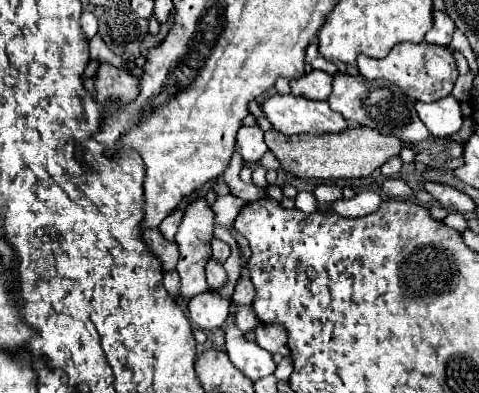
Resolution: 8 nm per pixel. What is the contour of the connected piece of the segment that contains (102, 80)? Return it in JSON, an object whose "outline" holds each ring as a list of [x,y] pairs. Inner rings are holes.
{"outline":[[[101,62],[95,72],[95,92],[97,102],[105,106],[105,102],[111,98],[115,104],[127,104],[139,94],[139,80],[133,78],[129,72],[115,68],[107,62]]]}

